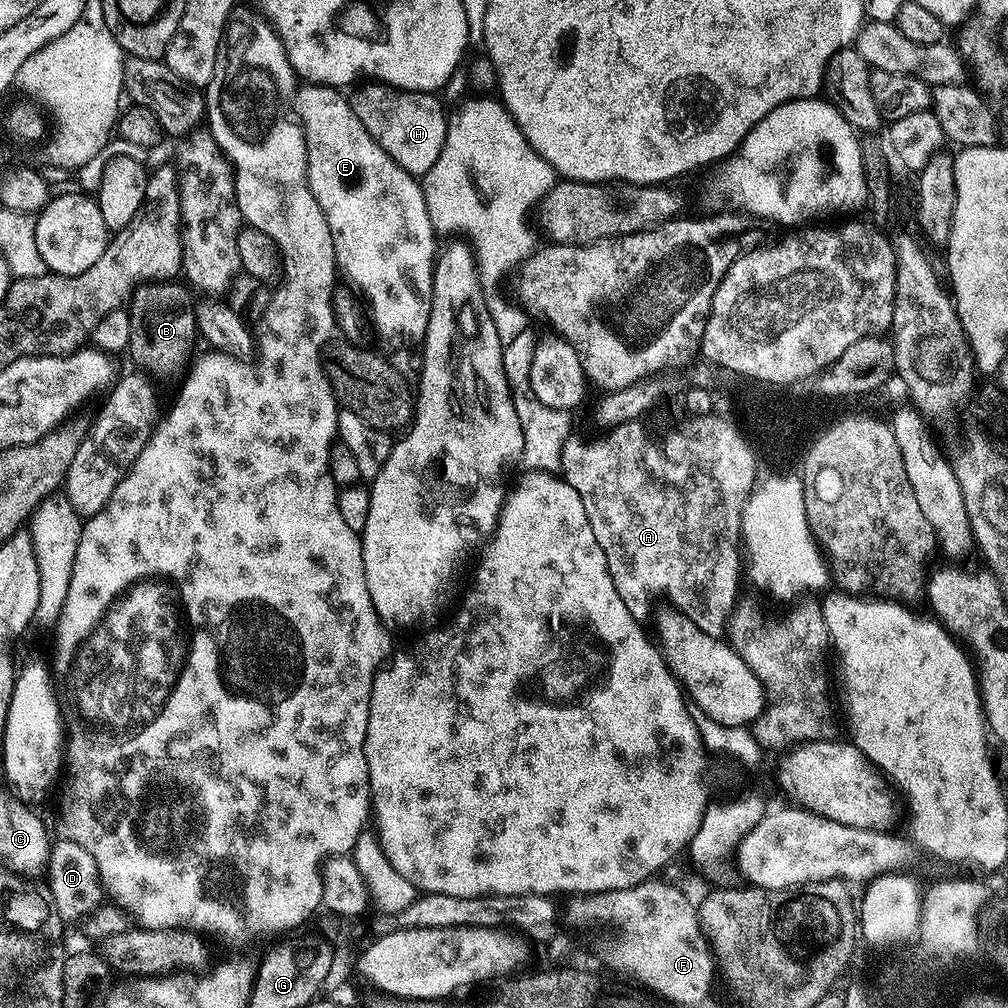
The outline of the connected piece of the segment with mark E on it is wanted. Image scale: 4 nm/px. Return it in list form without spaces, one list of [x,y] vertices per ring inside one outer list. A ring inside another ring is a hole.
[[[305,83],[303,86],[297,87],[294,115],[300,121],[300,127],[304,129],[304,141],[308,151],[308,185],[318,206],[322,206],[322,210],[326,214],[326,222],[330,226],[330,234],[334,242],[334,254],[339,275],[343,279],[345,276],[368,299],[368,308],[372,311],[372,324],[376,327],[377,334],[386,343],[393,344],[396,348],[402,347],[403,344],[419,345],[424,339],[430,322],[432,269],[438,255],[438,243],[436,244],[438,233],[432,227],[430,214],[426,210],[426,198],[421,181],[417,177],[411,176],[406,170],[402,170],[402,166],[398,166],[398,162],[394,162],[394,158],[390,158],[390,154],[386,154],[386,150],[382,150],[382,146],[378,146],[378,142],[374,142],[374,138],[370,138],[370,130],[366,130],[366,126],[362,126],[362,122],[358,122],[358,114],[354,114],[349,97],[343,96],[344,94],[341,89],[329,88],[326,84]]]

